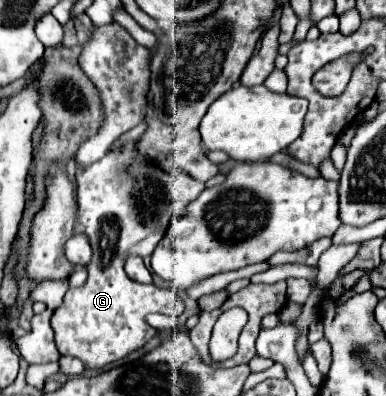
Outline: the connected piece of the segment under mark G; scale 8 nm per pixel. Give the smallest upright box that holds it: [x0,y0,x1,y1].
[52,142,204,370]

